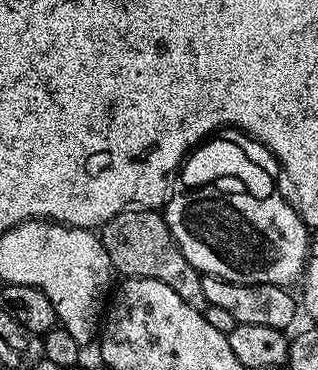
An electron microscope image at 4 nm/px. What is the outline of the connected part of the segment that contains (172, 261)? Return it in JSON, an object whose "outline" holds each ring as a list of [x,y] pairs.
{"outline":[[[129,208],[125,212],[118,212],[103,225],[101,239],[113,269],[118,275],[120,272],[120,277],[153,278],[157,282],[165,282],[165,286],[169,286],[169,290],[177,290],[177,294],[181,294],[189,306],[206,313],[209,305],[205,289],[201,287],[203,276],[188,262],[185,254],[181,254],[166,219],[158,211]]]}

